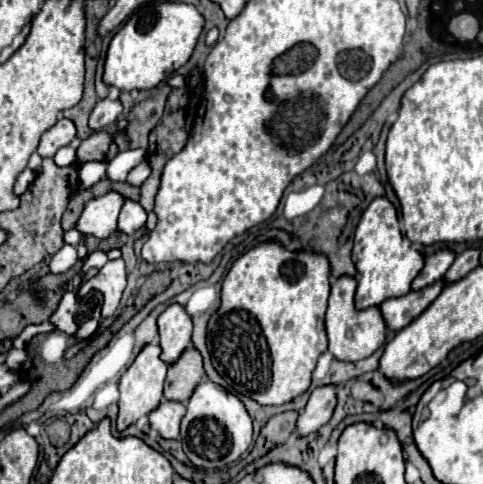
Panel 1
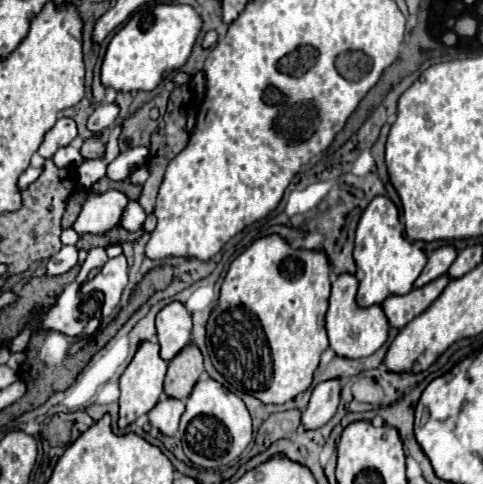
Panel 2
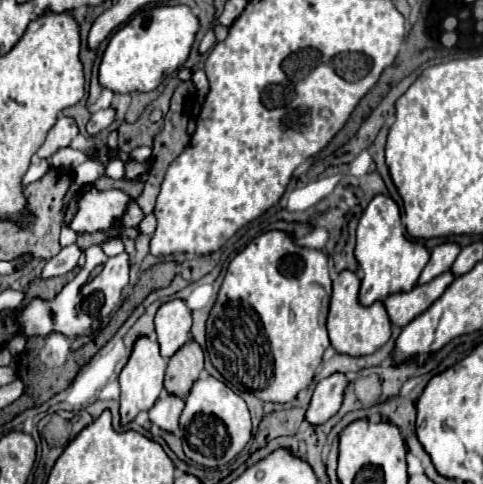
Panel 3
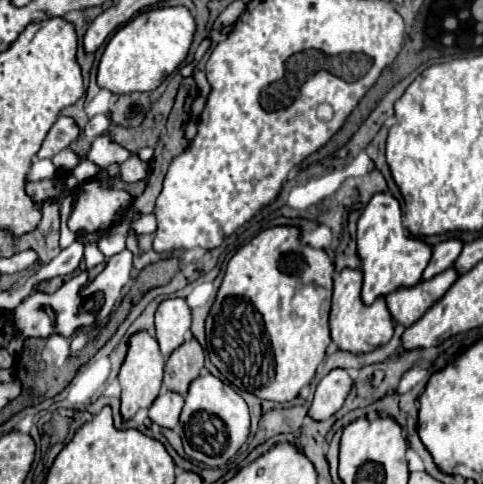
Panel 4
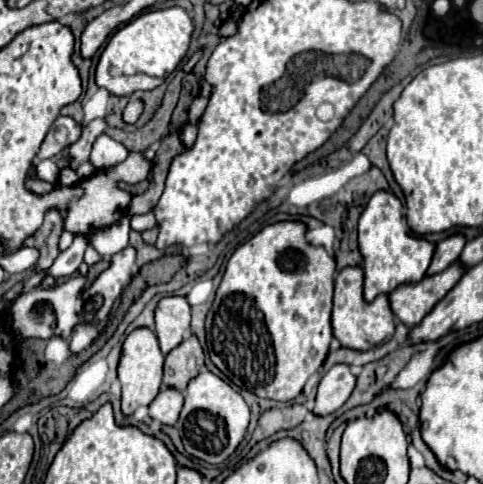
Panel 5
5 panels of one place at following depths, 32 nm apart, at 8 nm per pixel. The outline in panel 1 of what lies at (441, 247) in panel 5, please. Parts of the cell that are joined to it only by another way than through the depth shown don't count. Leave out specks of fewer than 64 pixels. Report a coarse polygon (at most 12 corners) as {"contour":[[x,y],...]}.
{"contour":[[450,248],[426,258],[426,266],[412,282],[412,290],[432,284],[454,262]]}

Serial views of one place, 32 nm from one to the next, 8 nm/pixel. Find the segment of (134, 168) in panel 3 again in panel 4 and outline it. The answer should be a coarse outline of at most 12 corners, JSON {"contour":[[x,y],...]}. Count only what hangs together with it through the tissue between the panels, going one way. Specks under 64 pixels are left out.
{"contour":[[136,154],[120,164],[118,178],[138,182],[148,178],[148,162]]}

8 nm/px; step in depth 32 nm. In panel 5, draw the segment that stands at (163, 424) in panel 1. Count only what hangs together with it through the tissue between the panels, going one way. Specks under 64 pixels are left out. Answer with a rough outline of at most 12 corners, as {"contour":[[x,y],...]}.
{"contour":[[162,386],[150,404],[150,416],[168,426],[176,424],[180,390]]}

